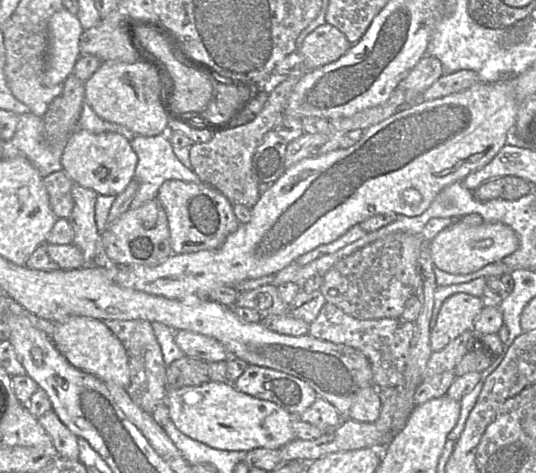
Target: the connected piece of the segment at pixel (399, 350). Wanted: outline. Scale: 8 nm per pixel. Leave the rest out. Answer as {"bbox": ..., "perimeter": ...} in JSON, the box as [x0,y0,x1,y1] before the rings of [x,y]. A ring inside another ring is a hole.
{"bbox":[308,302,415,392],"perimeter":[[[326,302],[316,319],[309,324],[308,334],[320,340],[344,344],[361,351],[371,364],[373,386],[381,392],[392,390],[402,378],[414,330],[415,323],[402,318],[360,320]]]}

